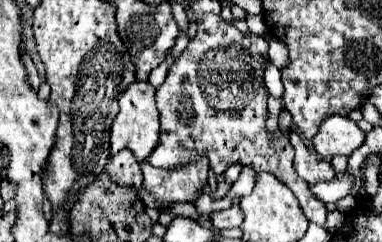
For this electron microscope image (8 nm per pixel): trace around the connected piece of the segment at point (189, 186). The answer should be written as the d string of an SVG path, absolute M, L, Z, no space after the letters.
M199 154L195 160L187 162L181 168L161 170L149 166L149 162L139 162L143 172L143 186L155 194L161 204L171 202L191 202L197 198L197 190L201 190L207 182L209 162L205 162L205 154Z

